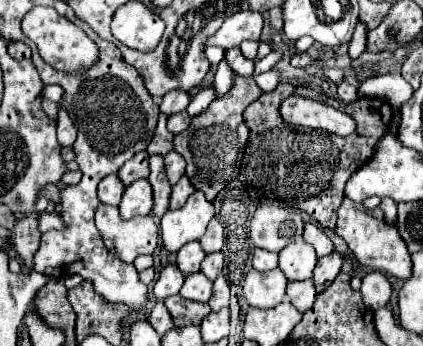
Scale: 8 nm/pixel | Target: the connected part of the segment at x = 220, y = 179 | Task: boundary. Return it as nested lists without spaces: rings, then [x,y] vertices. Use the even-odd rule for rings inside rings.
[[[235,75],[235,83],[229,93],[215,99],[201,115],[191,119],[191,127],[185,133],[175,135],[175,151],[187,161],[187,177],[199,191],[205,193],[207,201],[213,201],[217,193],[225,187],[227,175],[239,167],[243,157],[243,147],[249,139],[249,129],[243,121],[243,111],[261,95],[259,85],[253,77]]]

